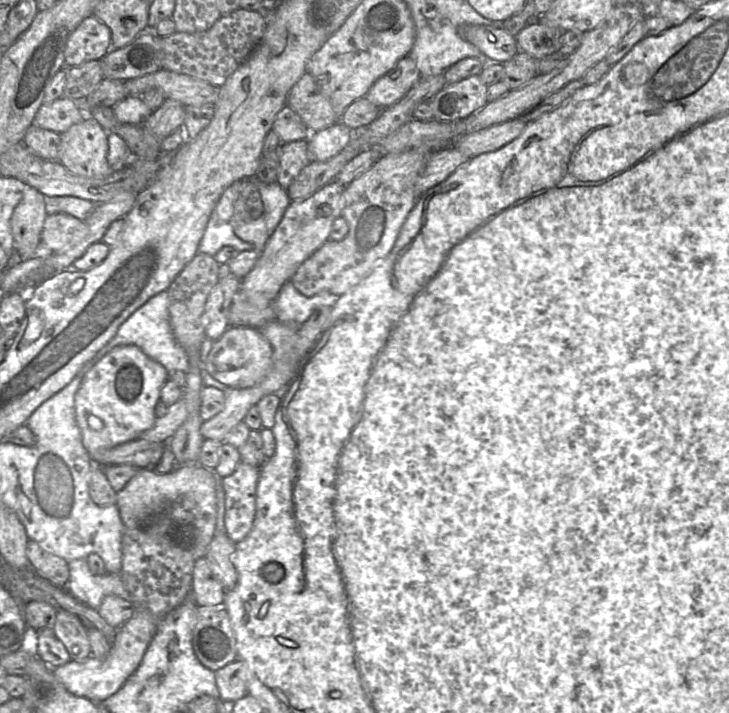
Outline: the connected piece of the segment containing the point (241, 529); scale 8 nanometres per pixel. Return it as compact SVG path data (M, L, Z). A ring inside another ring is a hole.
M240 461L231 475L221 479L226 534L234 544L242 541L252 529L259 474L260 468Z

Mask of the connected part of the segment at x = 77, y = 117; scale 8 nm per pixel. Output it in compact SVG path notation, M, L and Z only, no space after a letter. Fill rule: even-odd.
M60 97L51 104L42 104L36 113L33 124L61 134L86 117L77 102Z

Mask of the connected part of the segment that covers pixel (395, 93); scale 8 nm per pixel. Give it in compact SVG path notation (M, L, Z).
M406 56L375 82L365 97L383 110L405 96L421 78L414 60Z

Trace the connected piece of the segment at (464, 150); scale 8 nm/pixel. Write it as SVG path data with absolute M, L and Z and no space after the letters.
M515 118L462 135L449 145L457 148L466 157L475 157L503 147L517 138L525 127L526 122L523 118Z

